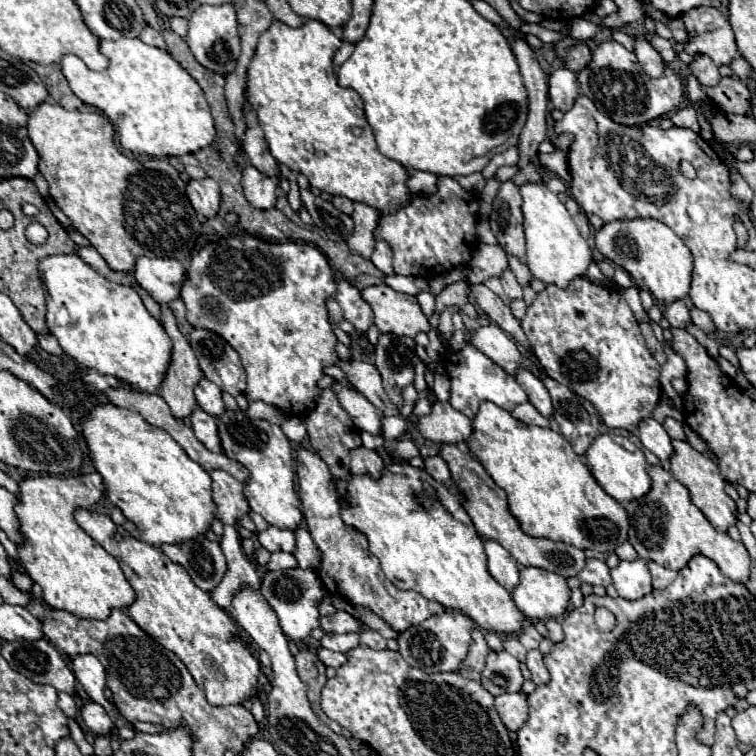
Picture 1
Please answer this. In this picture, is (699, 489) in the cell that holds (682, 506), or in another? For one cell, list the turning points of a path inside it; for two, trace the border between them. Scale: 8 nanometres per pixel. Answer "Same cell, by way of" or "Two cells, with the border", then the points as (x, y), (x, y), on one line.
Two cells, with the border (670, 469), (672, 475), (688, 489), (692, 503), (704, 513), (712, 527), (722, 533), (728, 532)

